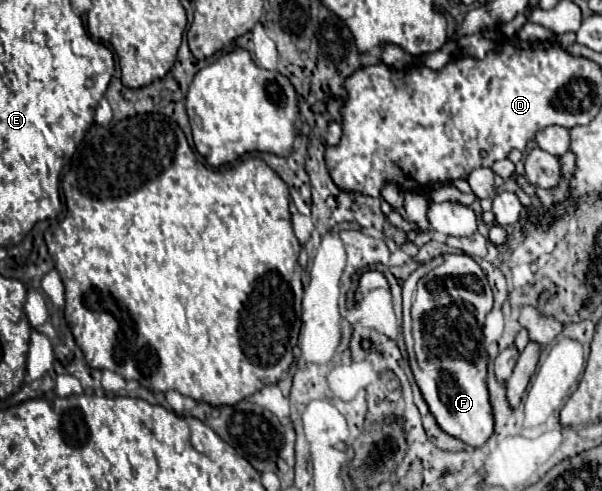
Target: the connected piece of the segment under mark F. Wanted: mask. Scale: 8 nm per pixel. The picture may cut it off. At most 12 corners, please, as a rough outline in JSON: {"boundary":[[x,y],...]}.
{"boundary":[[467,254],[403,284],[415,382],[445,434],[495,424],[483,322],[493,292]]}

